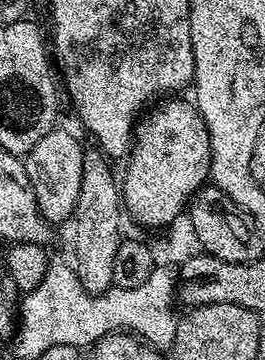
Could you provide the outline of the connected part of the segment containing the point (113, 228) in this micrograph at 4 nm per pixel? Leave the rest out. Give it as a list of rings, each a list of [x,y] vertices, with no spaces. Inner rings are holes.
[[[99,150],[85,151],[82,162],[82,186],[74,213],[76,233],[72,244],[76,247],[74,271],[88,293],[102,293],[113,287],[114,253],[122,239],[120,212],[122,216],[122,188],[118,176],[112,173],[109,157]]]

